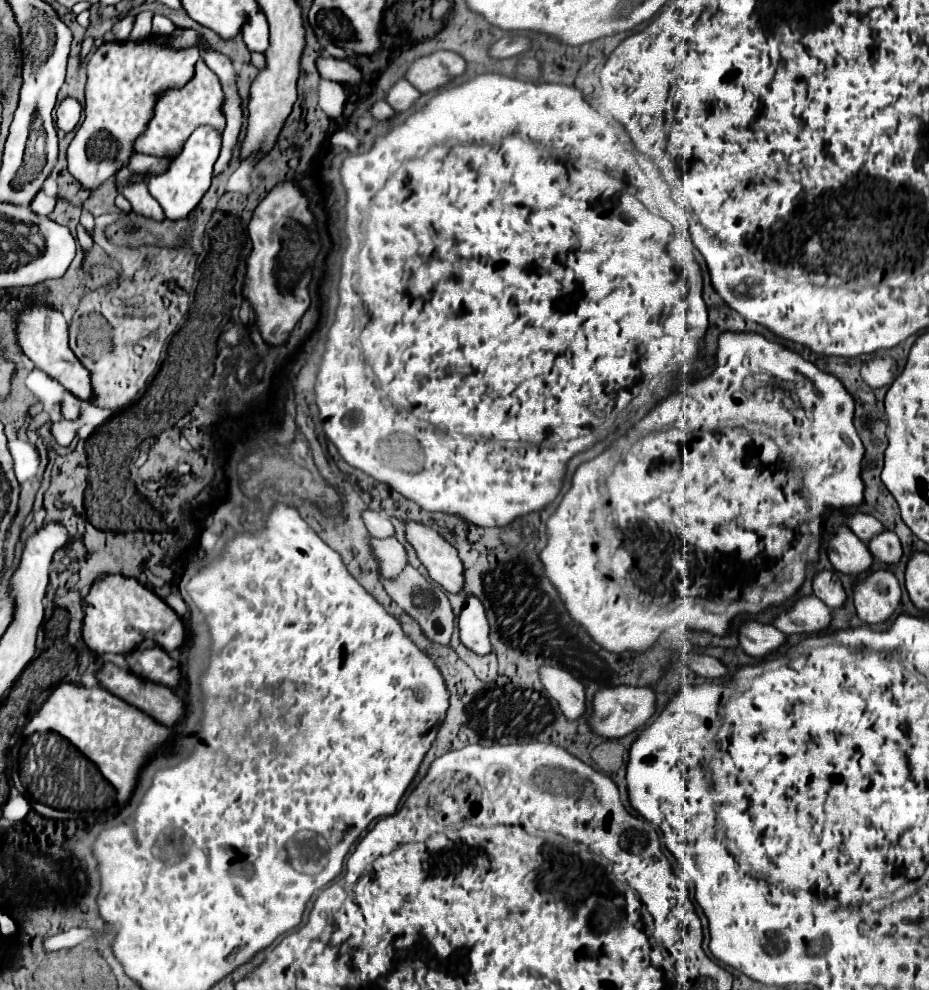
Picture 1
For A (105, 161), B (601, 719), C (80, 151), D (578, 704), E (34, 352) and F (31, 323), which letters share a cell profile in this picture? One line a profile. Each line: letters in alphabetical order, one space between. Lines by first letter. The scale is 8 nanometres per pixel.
A C
B
D
E F

